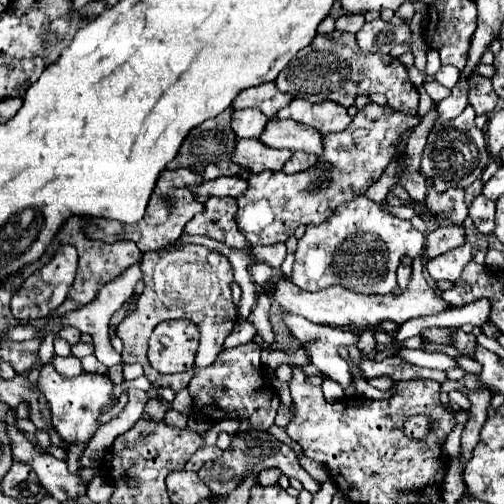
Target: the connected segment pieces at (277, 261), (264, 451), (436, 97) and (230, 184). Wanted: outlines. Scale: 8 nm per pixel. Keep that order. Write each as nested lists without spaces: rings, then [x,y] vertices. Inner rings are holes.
[[[273,244],[273,246],[255,246],[253,254],[257,258],[257,262],[265,262],[271,268],[279,268],[287,256],[287,248],[285,244]]]
[[[247,430],[247,432],[237,432],[233,434],[231,446],[221,454],[221,458],[207,462],[201,470],[199,470],[199,478],[217,494],[229,494],[229,490],[237,488],[237,482],[241,482],[241,478],[245,476],[245,470],[265,470],[265,468],[279,468],[283,474],[287,476],[295,476],[297,480],[301,480],[301,484],[305,486],[305,490],[309,490],[311,494],[317,494],[321,490],[321,482],[317,482],[313,476],[309,476],[301,466],[299,460],[287,460],[285,462],[285,446],[283,442],[279,442],[277,438],[273,438],[271,434],[267,434],[265,430]]]
[[[437,80],[427,82],[427,84],[425,84],[425,92],[433,98],[433,102],[441,102],[441,100],[445,100],[445,98],[451,94],[451,90],[445,88],[445,86],[441,86]]]
[[[221,176],[215,180],[203,180],[199,186],[193,186],[193,194],[197,196],[231,196],[239,198],[247,190],[247,180],[239,176]]]

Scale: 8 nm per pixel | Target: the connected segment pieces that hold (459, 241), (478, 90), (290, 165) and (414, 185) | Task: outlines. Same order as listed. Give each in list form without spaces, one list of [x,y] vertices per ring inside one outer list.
[[[463,226],[437,228],[431,234],[427,234],[425,254],[427,254],[427,258],[435,258],[435,256],[439,256],[447,250],[463,246],[465,242],[467,242],[467,238],[465,238],[465,228]]]
[[[471,76],[469,78],[471,90],[469,90],[469,104],[475,108],[477,114],[489,114],[497,106],[497,94],[493,92],[491,80],[483,76]]]
[[[293,152],[291,160],[283,166],[283,172],[287,174],[297,174],[303,170],[309,170],[313,164],[317,162],[317,156],[313,154],[305,154],[305,152]]]
[[[405,172],[401,176],[401,184],[409,192],[411,198],[415,198],[419,202],[425,202],[425,198],[427,198],[427,186],[425,186],[425,178],[421,178],[419,172]]]

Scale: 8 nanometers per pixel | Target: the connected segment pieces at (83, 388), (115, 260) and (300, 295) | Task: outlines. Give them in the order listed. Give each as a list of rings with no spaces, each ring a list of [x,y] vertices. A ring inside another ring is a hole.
[[[45,364],[41,368],[39,388],[51,406],[53,428],[67,444],[73,444],[73,442],[89,442],[93,438],[95,430],[99,428],[97,424],[99,412],[105,404],[109,404],[113,382],[105,374],[89,374],[89,372],[81,372],[75,378],[65,378],[53,368],[53,364]]]
[[[73,216],[65,222],[65,226],[61,228],[61,238],[75,238],[75,242],[71,242],[77,252],[79,252],[79,268],[81,272],[75,276],[75,282],[73,282],[73,288],[67,296],[67,300],[59,306],[57,310],[57,316],[63,316],[65,312],[71,312],[71,310],[77,310],[89,302],[93,302],[93,298],[99,294],[101,286],[105,286],[107,282],[111,282],[113,278],[117,278],[119,274],[123,274],[129,266],[137,264],[139,258],[141,258],[141,252],[139,248],[131,242],[131,240],[123,240],[123,242],[115,242],[115,244],[101,244],[99,240],[89,240],[85,236],[85,226],[87,226],[87,218],[79,218],[79,216]]]
[[[415,258],[415,270],[409,286],[405,290],[397,288],[385,296],[365,296],[365,294],[353,294],[341,286],[327,286],[325,290],[319,292],[309,292],[301,290],[299,286],[293,286],[287,278],[275,280],[271,284],[273,288],[273,298],[275,302],[285,308],[291,314],[299,314],[315,324],[327,324],[327,326],[337,326],[337,328],[355,328],[355,330],[365,330],[365,328],[377,328],[381,320],[393,320],[395,324],[403,324],[409,318],[415,316],[427,316],[427,314],[439,314],[449,308],[449,304],[443,298],[435,296],[435,290],[429,286],[429,282],[423,276],[423,258]]]

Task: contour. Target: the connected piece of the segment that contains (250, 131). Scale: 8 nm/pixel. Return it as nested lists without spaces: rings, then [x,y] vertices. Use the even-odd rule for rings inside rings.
[[[245,108],[245,110],[233,110],[231,112],[231,130],[237,134],[237,138],[257,138],[269,118],[261,114],[261,110]]]

